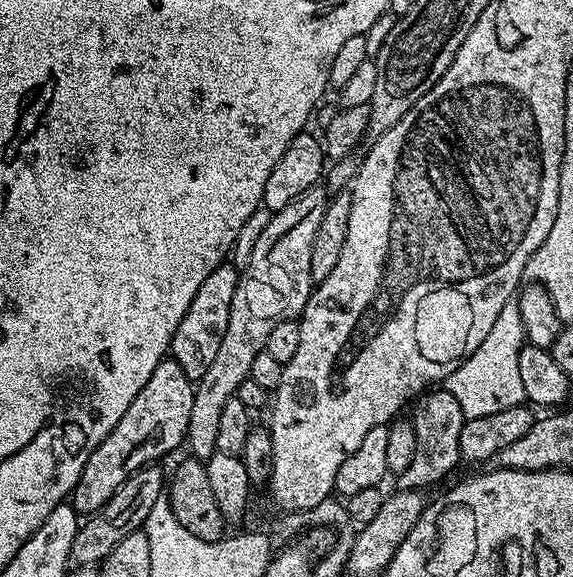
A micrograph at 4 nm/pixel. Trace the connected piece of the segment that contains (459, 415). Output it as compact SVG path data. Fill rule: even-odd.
M430 388L417 395L412 403L411 421L415 428L415 456L407 472L396 475L396 485L402 490L428 491L428 486L441 482L461 462L459 432L463 432L466 417L459 408L459 400L444 388Z

